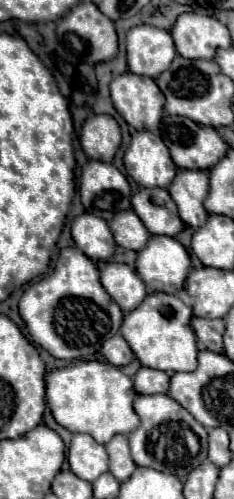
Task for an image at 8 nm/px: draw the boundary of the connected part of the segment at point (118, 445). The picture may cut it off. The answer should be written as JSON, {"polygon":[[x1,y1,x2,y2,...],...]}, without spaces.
{"polygon":[[116,435,112,441,106,443,106,451,110,457,110,473,116,477,116,481,126,481,134,469,136,463,130,457,130,447,128,447,128,437,126,435]]}

